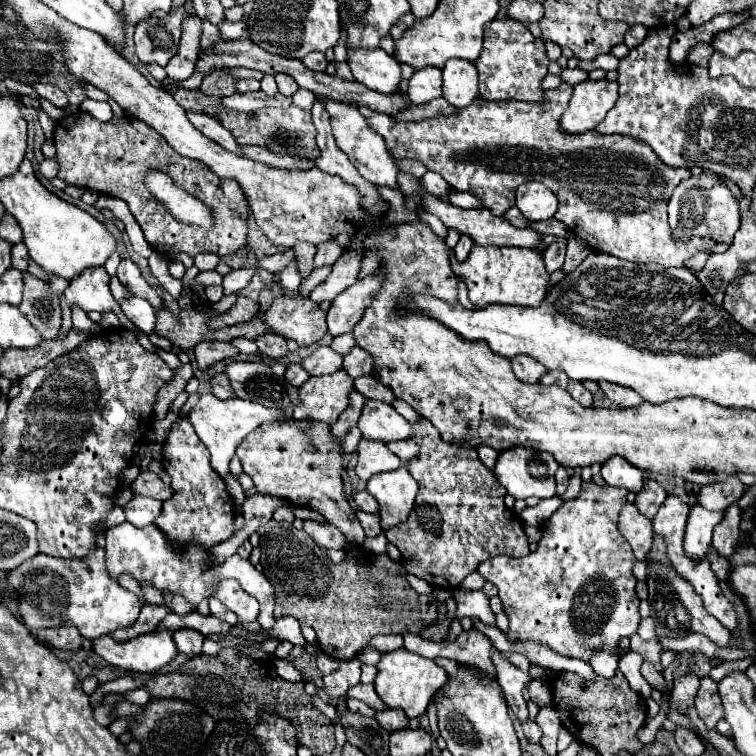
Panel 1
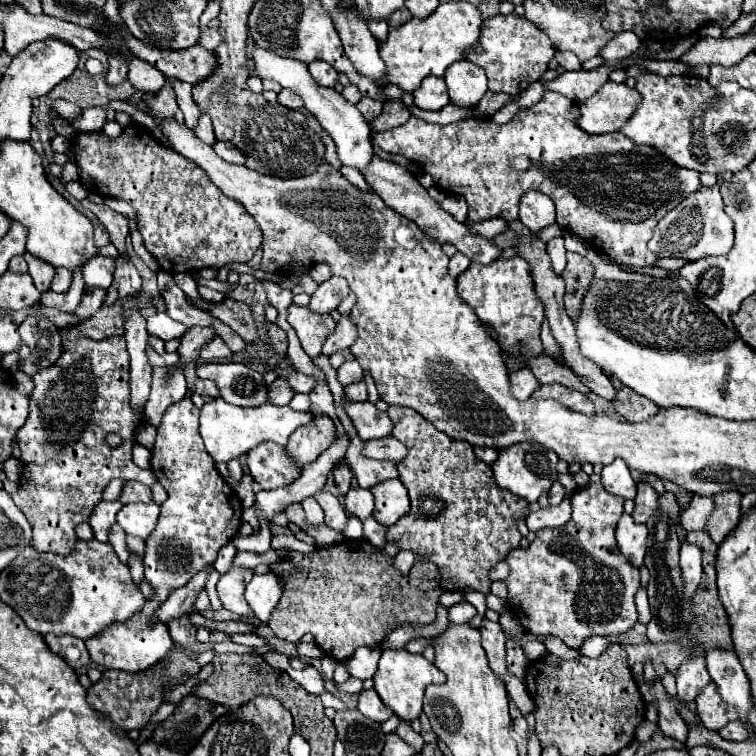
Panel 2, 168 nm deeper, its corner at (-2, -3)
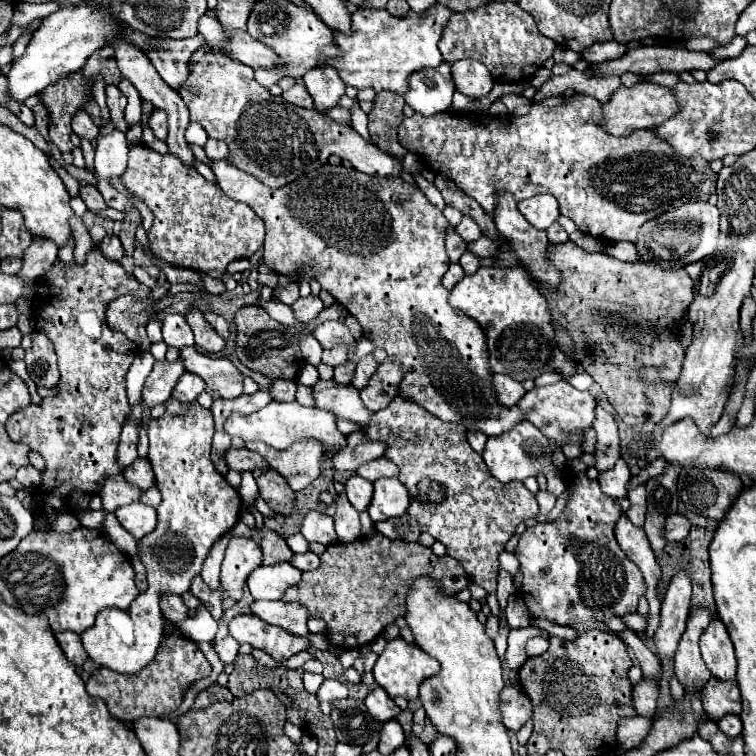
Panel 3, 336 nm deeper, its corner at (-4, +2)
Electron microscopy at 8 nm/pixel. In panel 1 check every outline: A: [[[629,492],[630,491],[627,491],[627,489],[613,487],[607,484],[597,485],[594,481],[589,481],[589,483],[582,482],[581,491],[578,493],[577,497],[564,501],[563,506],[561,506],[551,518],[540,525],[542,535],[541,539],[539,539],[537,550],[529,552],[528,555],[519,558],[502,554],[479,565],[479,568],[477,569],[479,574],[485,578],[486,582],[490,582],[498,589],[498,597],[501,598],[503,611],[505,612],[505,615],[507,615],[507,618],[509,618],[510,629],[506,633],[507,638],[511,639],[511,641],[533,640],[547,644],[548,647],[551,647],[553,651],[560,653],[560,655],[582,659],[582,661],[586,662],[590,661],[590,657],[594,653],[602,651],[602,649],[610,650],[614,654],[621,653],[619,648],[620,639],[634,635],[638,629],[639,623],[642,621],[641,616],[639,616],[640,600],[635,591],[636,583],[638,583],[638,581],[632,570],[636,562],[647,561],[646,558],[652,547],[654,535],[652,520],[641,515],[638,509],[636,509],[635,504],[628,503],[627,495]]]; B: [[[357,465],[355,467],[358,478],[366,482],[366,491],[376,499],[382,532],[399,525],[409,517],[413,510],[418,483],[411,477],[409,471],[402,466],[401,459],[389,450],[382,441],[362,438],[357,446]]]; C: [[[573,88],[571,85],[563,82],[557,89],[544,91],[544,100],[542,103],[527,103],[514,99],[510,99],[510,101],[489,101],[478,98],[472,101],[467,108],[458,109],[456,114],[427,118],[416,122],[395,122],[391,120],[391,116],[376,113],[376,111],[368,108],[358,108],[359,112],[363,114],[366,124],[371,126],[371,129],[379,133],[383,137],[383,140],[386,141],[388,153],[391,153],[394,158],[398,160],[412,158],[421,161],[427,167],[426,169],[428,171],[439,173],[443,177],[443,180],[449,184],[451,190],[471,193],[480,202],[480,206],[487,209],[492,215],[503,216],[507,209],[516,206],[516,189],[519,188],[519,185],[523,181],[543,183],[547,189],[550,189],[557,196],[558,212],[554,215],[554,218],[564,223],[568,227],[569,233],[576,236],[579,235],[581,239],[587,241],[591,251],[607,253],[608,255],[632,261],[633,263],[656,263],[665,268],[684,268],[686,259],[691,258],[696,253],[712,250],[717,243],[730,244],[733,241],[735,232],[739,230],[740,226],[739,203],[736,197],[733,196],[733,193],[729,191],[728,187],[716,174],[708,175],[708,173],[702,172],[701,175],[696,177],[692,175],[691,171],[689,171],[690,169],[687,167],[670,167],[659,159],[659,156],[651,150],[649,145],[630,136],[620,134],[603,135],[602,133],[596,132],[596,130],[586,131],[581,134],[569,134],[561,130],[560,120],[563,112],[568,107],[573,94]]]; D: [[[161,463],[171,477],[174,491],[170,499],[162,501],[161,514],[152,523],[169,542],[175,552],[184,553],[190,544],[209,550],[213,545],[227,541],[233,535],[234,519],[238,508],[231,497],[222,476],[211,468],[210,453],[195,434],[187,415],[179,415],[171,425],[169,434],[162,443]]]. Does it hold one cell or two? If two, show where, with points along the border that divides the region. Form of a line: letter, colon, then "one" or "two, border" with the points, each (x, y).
A: two, border (627, 503), (619, 510), (615, 524), (623, 540), (630, 547), (636, 561)
B: two, border (402, 466), (394, 470), (374, 474), (365, 481)
C: two, border (691, 176), (676, 186), (666, 204), (671, 237), (688, 240), (707, 236), (715, 244)
D: one

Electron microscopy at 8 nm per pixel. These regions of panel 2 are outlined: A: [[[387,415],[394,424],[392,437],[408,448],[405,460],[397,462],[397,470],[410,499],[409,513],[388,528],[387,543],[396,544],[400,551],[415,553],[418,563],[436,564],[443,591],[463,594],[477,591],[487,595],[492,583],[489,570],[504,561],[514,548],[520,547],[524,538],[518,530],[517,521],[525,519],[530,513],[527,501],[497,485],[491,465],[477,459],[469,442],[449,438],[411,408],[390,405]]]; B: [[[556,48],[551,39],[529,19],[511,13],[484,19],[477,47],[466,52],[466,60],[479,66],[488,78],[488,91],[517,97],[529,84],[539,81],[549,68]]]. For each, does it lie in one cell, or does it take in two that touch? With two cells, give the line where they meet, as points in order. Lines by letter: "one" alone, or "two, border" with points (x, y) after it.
A: one
B: one

